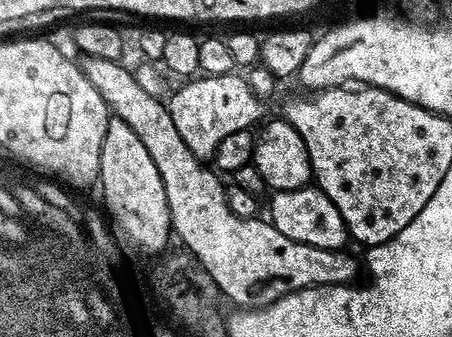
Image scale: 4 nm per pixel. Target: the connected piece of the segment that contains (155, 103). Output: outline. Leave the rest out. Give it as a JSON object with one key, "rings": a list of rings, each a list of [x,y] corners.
{"rings":[[[81,55],[79,59],[80,73],[95,86],[98,94],[108,103],[111,115],[117,120],[126,122],[126,126],[130,126],[130,130],[134,130],[134,134],[138,134],[138,138],[142,140],[142,146],[146,146],[150,158],[154,158],[154,166],[158,166],[158,174],[162,174],[162,184],[170,206],[173,233],[177,237],[180,235],[181,242],[192,251],[191,259],[208,272],[225,297],[228,295],[236,306],[251,305],[252,291],[270,283],[272,279],[285,280],[289,284],[287,287],[292,290],[341,283],[339,251],[322,248],[319,244],[304,244],[300,240],[286,238],[286,234],[279,232],[267,219],[242,220],[233,214],[228,205],[225,185],[223,183],[220,185],[221,177],[215,171],[207,172],[200,165],[203,163],[186,146],[186,142],[182,142],[182,136],[175,129],[167,103],[142,90],[133,73],[128,68],[127,70],[123,68],[123,63],[86,55]]]}

